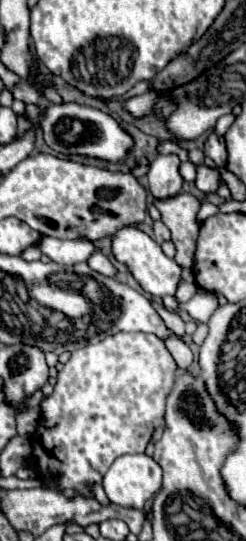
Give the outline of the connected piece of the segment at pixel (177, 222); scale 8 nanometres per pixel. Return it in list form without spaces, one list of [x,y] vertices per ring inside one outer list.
[[[180,192],[164,200],[154,198],[154,206],[158,208],[162,222],[172,232],[172,244],[176,248],[174,262],[188,274],[192,270],[192,256],[196,250],[196,238],[200,230],[200,224],[196,222],[200,200],[196,200],[192,194]]]

